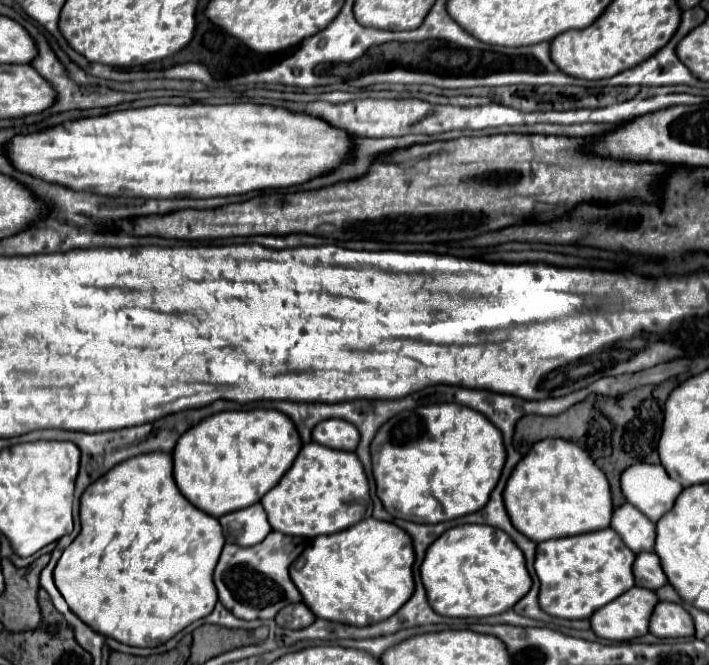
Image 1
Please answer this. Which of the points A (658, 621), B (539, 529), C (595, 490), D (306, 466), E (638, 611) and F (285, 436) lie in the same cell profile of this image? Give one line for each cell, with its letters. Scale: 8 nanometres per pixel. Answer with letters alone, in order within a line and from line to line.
A
B C
D
E
F

